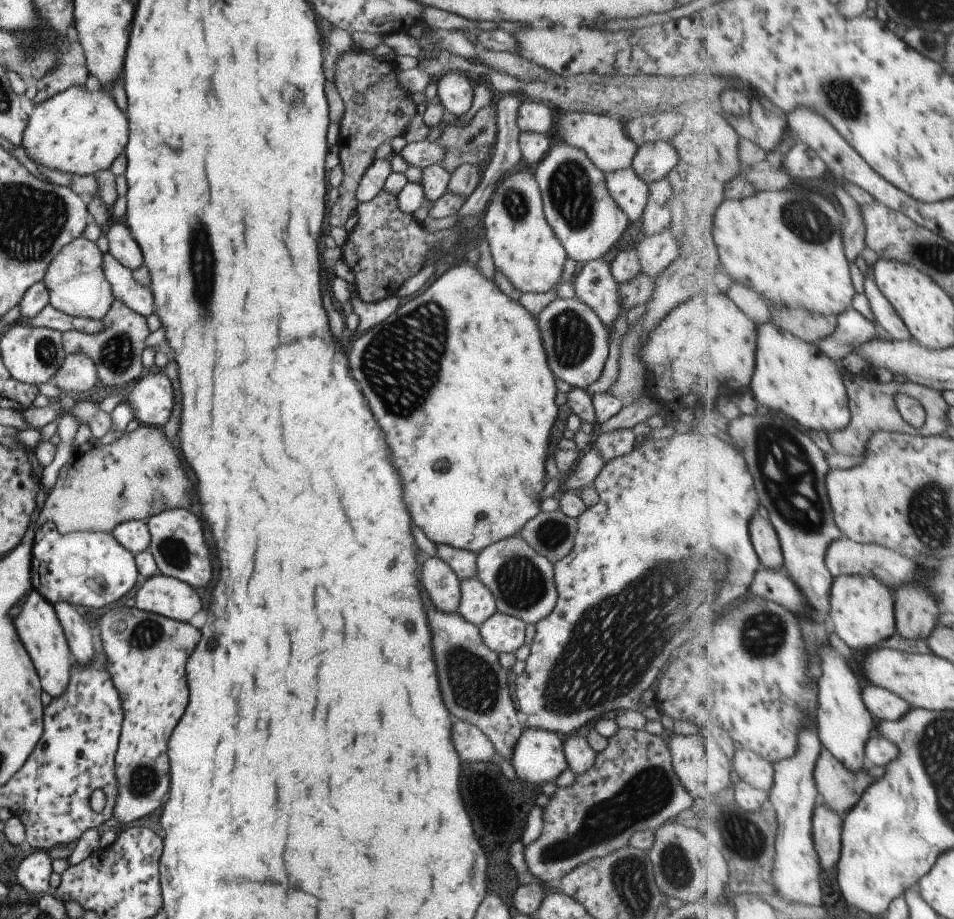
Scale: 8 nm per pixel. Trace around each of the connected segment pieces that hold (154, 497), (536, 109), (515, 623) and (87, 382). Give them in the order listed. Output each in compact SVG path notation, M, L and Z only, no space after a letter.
M139 425L131 432L124 432L121 438L109 444L91 438L73 447L70 459L59 468L55 484L47 493L34 528L39 528L45 522L53 522L59 534L79 531L110 533L121 522L145 521L165 510L188 509L191 487L191 482L183 472L177 454L161 427Z
M521 97L515 124L520 132L545 135L551 130L551 124L553 124L551 110L544 103Z
M495 611L478 631L483 644L495 653L513 652L523 644L525 623L508 614Z
M71 353L64 356L59 370L49 380L49 383L60 390L61 395L91 391L95 382L97 382L97 372L91 358L87 354Z

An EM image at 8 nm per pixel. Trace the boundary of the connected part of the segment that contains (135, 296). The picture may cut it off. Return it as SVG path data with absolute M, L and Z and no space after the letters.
M108 252L102 254L102 258L101 268L103 268L103 274L105 274L107 282L110 284L114 300L123 302L125 306L129 306L131 310L145 318L149 314L153 314L155 312L155 302L153 302L150 288L139 286L133 280L131 271L125 266L121 266Z

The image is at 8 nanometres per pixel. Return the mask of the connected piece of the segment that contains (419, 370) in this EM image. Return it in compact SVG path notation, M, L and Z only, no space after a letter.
M462 262L451 266L443 274L433 280L433 283L423 291L423 294L411 298L402 306L399 306L393 314L389 314L385 320L366 330L349 348L349 370L355 382L359 384L369 410L373 412L373 418L377 420L379 428L383 430L387 444L391 446L395 454L395 464L399 466L399 474L403 474L403 492L407 510L419 526L419 530L425 534L427 540L435 544L447 544L459 550L479 553L503 538L511 538L519 534L523 524L531 520L539 511L539 492L545 484L545 461L547 460L547 448L549 448L549 432L553 428L553 422L557 418L557 404L555 404L555 379L551 372L547 372L545 366L545 352L539 342L539 328L537 318L529 314L517 300L513 300L503 294L493 280L483 278L474 265Z

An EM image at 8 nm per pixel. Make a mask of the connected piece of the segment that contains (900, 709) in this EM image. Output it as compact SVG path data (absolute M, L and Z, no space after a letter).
M867 684L863 688L863 698L865 706L871 708L871 716L875 718L883 718L883 720L899 720L903 714L907 714L911 710L911 706L901 700L899 696L895 696L889 690L877 688Z

